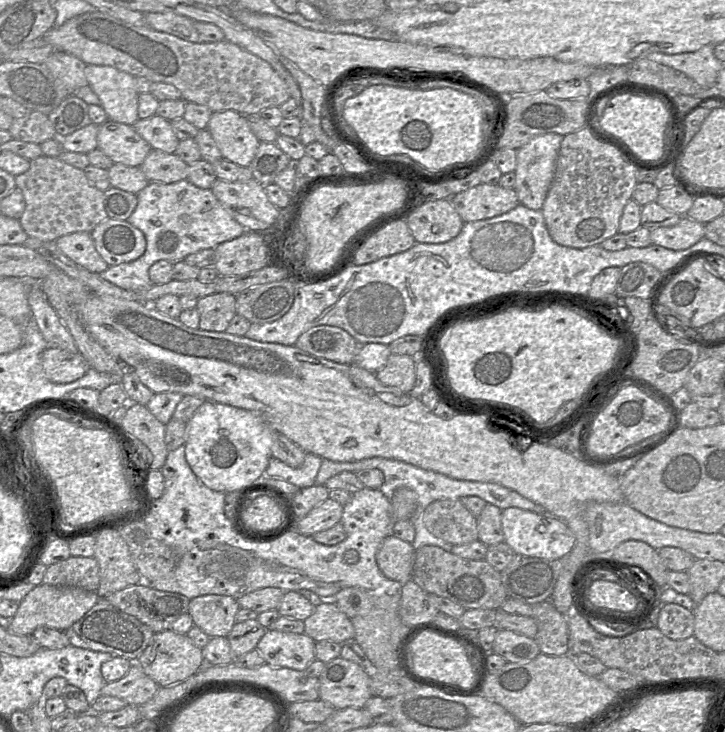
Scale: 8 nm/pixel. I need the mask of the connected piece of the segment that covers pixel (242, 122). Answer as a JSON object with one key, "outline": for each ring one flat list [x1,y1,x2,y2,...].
{"outline":[[235,110,213,112,207,130,224,159,249,167,260,141,252,132,246,116]]}

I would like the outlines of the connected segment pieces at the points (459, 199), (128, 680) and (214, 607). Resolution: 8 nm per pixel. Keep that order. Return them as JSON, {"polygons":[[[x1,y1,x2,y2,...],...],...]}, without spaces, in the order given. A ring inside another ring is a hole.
{"polygons":[[[479,184,449,198,464,223,493,218,518,206,515,189]],[[133,662,124,677,105,684,101,689,101,695,117,697,128,705,139,706,150,700,159,688,159,685]],[[208,594,190,599,189,614,195,626,209,637,227,637,240,606,231,596]]]}

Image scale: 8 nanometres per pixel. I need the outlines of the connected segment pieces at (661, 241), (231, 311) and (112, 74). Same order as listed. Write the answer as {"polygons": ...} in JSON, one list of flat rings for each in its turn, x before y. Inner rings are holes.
{"polygons":[[[682,216,674,226,650,229,652,244,671,250,685,250,696,244,705,235,705,224]],[[217,292,198,298,199,329,225,332,236,313,236,297,227,292]],[[86,65,88,85,101,101,108,120,133,126,138,117,138,97,135,77,127,72,106,65]]]}

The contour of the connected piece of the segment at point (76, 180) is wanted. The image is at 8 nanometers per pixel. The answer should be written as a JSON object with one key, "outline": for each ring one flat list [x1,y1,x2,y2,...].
{"outline":[[45,155,29,161,29,169,15,177,16,188,21,190,25,201,25,209,19,222,28,237,55,242,58,238,71,233,91,233,98,224,108,218,104,206,104,192,89,182,84,170,75,168,57,157]]}

